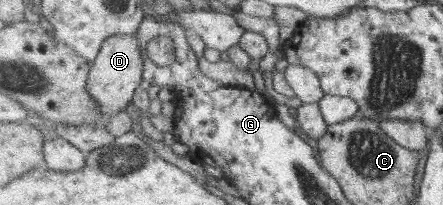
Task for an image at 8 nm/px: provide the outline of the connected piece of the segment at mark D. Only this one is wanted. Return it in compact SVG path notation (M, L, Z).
M136 33L133 35L116 35L105 40L97 59L91 64L87 90L95 98L95 102L101 108L101 114L112 117L117 112L125 111L129 102L133 100L133 94L144 81L143 76L143 47L139 46Z

